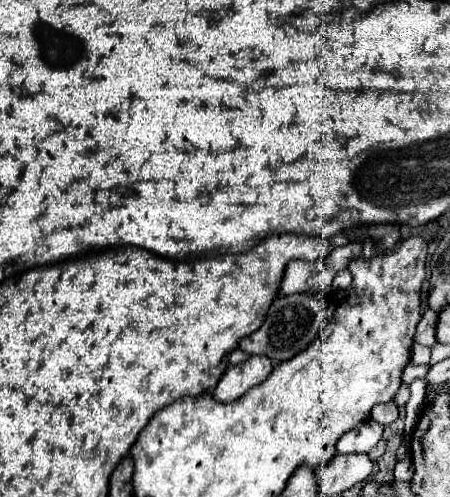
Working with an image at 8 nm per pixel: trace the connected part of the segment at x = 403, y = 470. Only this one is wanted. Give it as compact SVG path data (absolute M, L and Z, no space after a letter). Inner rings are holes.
M410 460L397 462L394 468L394 479L397 481L410 481L414 473L414 468Z

